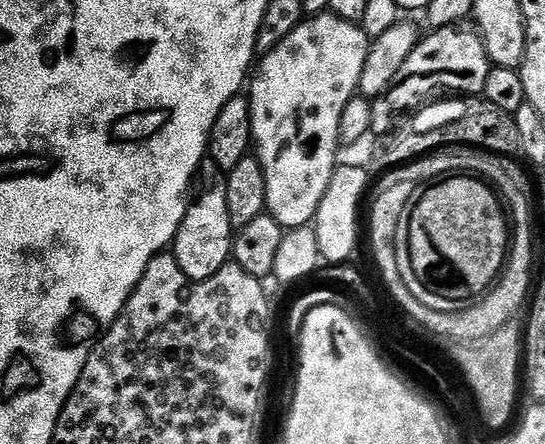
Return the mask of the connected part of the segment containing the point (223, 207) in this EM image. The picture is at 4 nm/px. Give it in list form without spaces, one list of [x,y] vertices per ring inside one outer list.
[[[204,158],[197,172],[199,196],[187,204],[187,212],[173,240],[177,265],[189,278],[208,279],[225,266],[233,255],[233,228],[229,221],[229,197],[225,172],[210,158]]]

